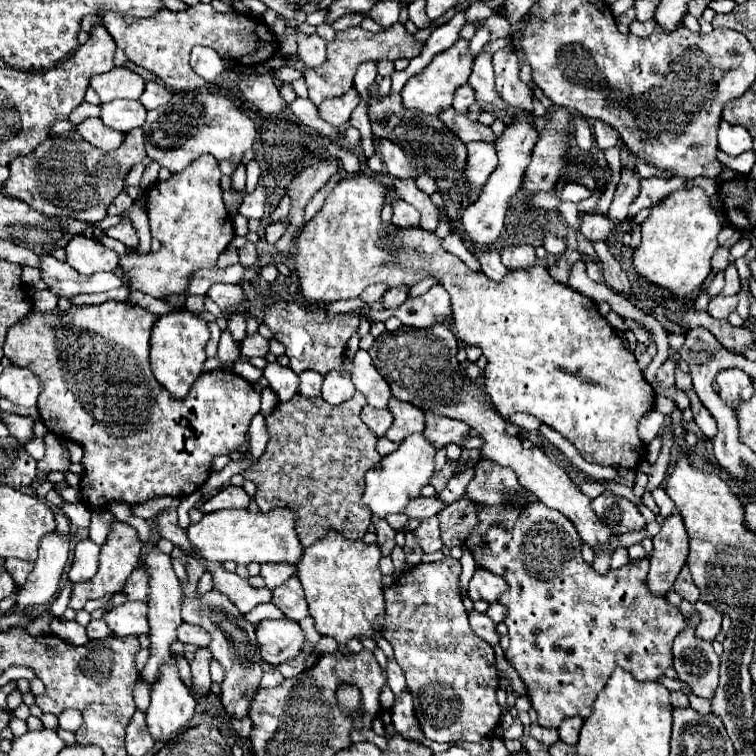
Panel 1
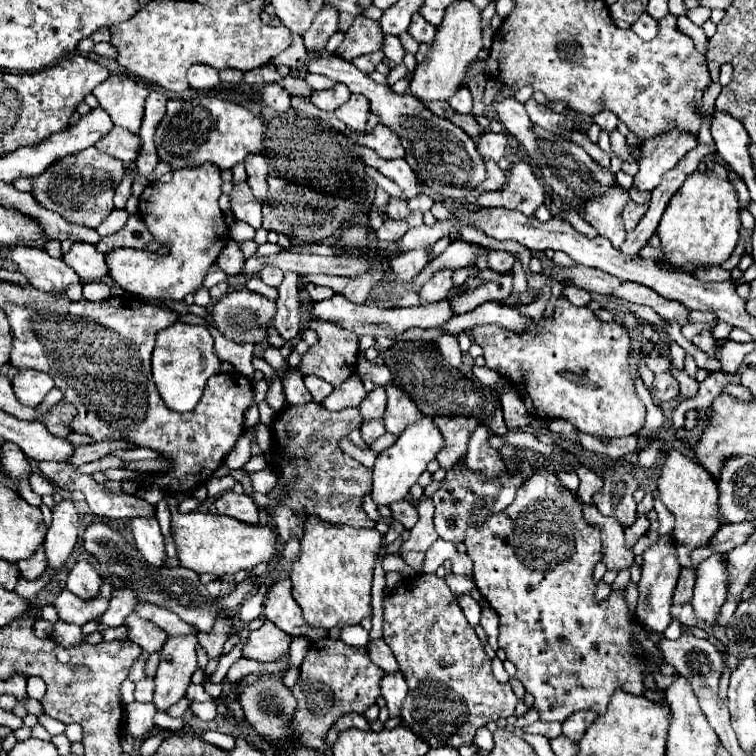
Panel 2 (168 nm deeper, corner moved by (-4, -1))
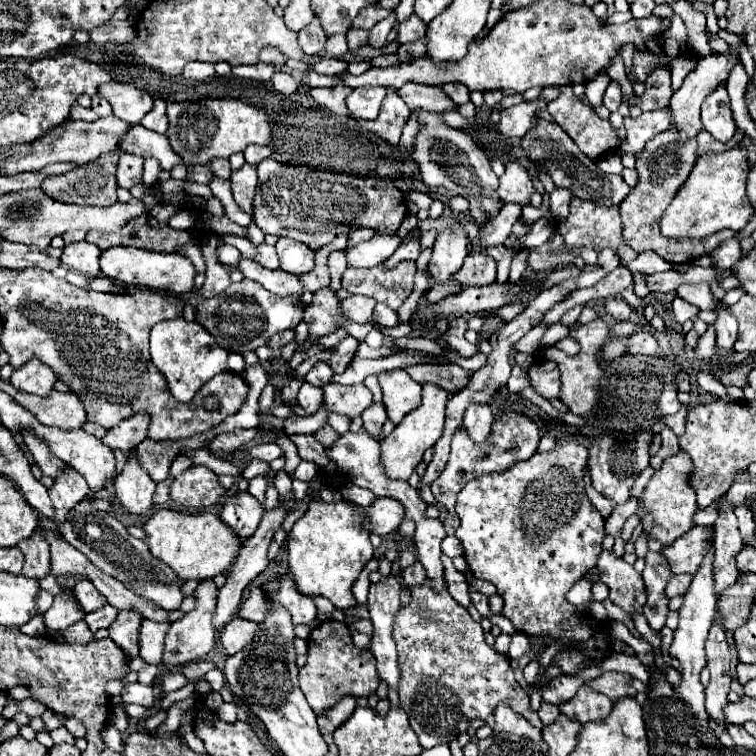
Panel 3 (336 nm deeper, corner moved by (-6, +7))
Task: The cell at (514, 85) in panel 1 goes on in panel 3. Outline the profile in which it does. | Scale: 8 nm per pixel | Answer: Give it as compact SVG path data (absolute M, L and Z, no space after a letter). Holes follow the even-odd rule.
M564 85L560 87L560 95L558 99L554 99L552 103L548 103L548 111L552 113L552 117L556 119L556 123L568 133L568 137L578 145L578 149L592 161L608 155L608 153L614 153L618 147L620 147L620 139L618 139L618 131L610 125L608 119L600 119L594 109L580 101L574 93L572 93L572 87L570 85Z

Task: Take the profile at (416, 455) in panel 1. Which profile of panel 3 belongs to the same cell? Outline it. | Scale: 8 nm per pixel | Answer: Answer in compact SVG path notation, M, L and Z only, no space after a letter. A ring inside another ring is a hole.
M424 383L422 387L424 387L424 395L420 407L410 411L396 425L396 429L382 441L382 465L390 479L408 479L414 473L416 465L422 461L424 451L432 447L444 431L444 409L446 409L448 393L434 383Z

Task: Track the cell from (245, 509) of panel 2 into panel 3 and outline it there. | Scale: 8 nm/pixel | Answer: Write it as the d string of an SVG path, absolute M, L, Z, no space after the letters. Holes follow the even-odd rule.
M238 491L238 493L230 495L220 511L220 519L240 539L248 539L254 535L262 515L264 515L262 505L248 491Z

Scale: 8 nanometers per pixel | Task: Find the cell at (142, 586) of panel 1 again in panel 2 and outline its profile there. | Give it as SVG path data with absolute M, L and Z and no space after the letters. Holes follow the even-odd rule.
M116 589L116 591L112 591L110 607L106 609L104 615L98 617L100 629L104 629L104 627L120 627L124 623L124 619L130 613L134 613L138 603L140 603L140 599L132 589Z

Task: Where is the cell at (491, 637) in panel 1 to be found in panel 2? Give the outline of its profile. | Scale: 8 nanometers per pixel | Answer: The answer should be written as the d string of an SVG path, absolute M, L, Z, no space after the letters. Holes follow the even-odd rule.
M468 595L458 597L458 603L460 603L460 607L462 607L462 611L464 611L466 619L468 619L468 623L470 623L472 627L476 627L476 625L480 623L480 615L482 615L480 605L478 605L472 597L468 597Z

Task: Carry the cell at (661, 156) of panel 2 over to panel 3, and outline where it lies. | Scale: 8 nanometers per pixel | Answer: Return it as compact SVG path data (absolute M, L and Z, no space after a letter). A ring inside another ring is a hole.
M730 45L730 53L716 53L716 55L708 55L704 59L698 61L696 69L688 73L688 77L684 79L684 85L672 95L670 99L670 117L674 117L674 129L678 129L678 133L682 133L682 137L696 137L702 131L702 121L698 117L700 107L704 103L704 99L720 85L728 79L732 67L738 63L738 49Z

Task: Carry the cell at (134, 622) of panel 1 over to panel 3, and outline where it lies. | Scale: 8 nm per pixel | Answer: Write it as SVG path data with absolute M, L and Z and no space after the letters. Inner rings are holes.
M150 619L142 621L140 629L140 657L150 665L162 663L164 653L164 635L170 629L170 623L154 623Z

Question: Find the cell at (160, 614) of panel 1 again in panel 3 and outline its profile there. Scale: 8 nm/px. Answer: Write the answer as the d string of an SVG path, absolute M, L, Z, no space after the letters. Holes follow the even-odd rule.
M134 451L130 453L128 463L124 465L122 473L116 477L114 487L116 487L116 499L134 515L142 515L150 511L156 483L140 467Z

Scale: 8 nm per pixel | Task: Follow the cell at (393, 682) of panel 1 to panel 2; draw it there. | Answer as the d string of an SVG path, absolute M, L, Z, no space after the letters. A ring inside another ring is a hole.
M382 639L370 641L370 643L366 645L366 649L368 649L368 655L372 657L372 661L374 661L380 669L384 669L386 673L392 673L392 675L394 675L394 673L400 671L400 669L398 669L398 661L396 661L392 649L390 649Z

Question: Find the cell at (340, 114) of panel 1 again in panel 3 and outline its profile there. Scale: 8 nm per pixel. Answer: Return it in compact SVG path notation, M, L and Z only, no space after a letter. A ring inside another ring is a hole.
M358 87L346 99L352 117L356 119L374 119L378 117L378 109L382 99L386 97L386 89L382 87Z

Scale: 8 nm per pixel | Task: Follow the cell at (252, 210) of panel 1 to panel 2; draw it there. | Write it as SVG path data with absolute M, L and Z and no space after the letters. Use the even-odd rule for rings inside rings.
M248 155L244 159L244 165L246 165L246 173L248 173L248 185L254 193L254 197L264 203L266 195L268 195L268 183L266 183L266 177L268 177L268 165L266 165L266 159L264 155Z

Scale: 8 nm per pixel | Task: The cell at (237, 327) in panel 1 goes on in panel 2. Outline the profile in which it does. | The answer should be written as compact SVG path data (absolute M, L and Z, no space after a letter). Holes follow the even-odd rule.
M242 289L224 295L212 307L216 329L236 343L260 343L266 339L266 327L258 325L258 317L254 313L276 315L276 305L264 295Z

